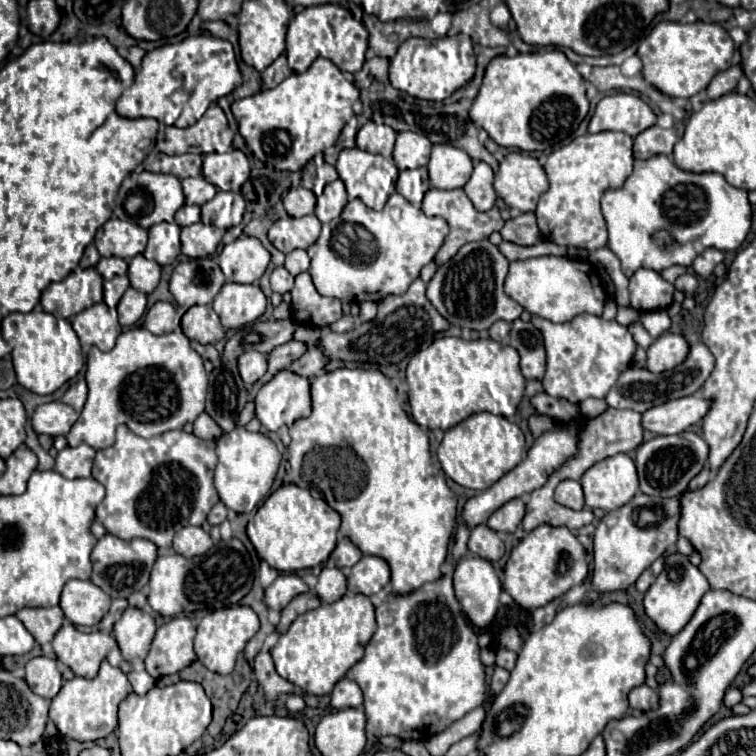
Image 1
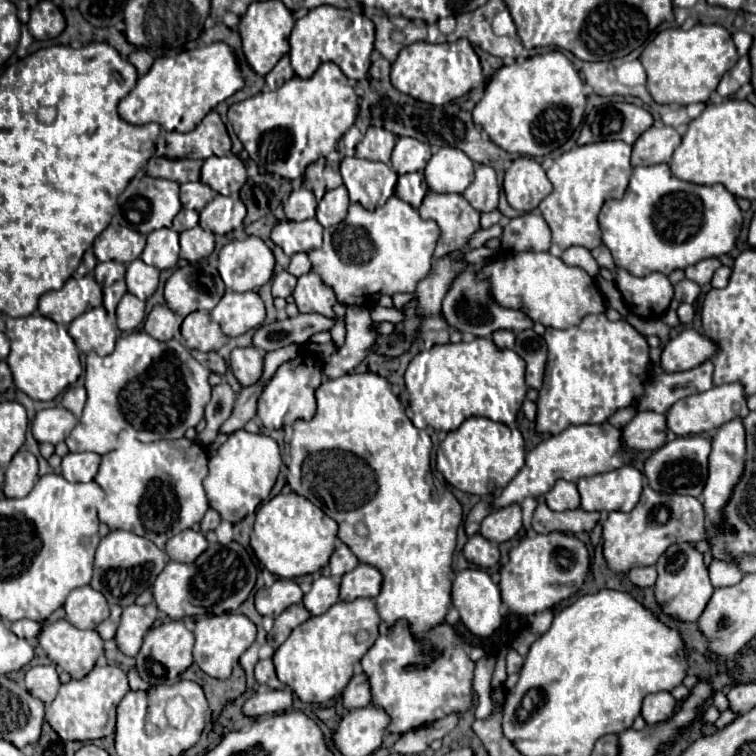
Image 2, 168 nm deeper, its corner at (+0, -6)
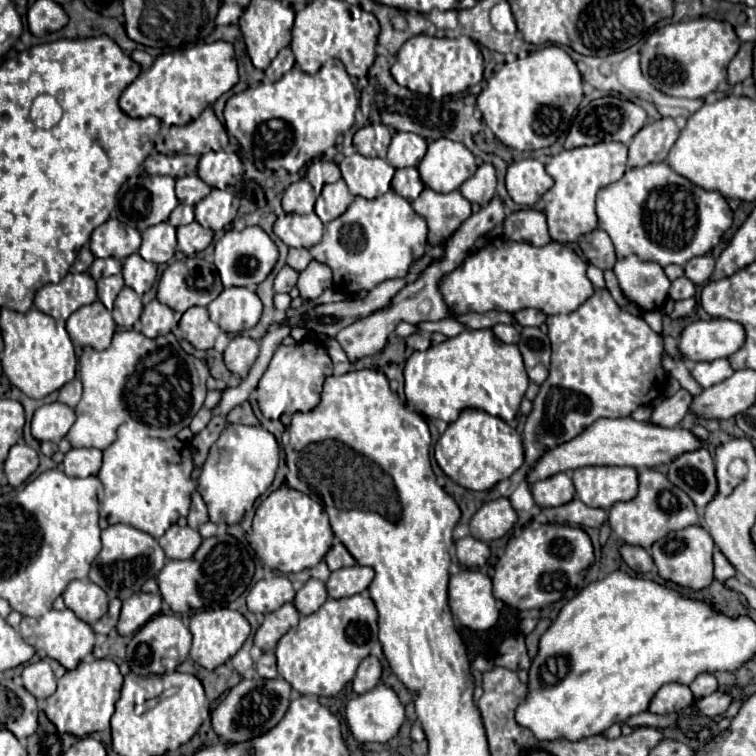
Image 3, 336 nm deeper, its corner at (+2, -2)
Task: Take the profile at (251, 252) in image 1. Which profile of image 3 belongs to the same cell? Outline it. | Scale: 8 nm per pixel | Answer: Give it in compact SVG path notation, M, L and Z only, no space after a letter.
M246 226L244 230L228 230L214 248L214 266L220 272L222 284L228 286L244 286L256 288L274 268L278 260L278 248L272 238L260 226Z

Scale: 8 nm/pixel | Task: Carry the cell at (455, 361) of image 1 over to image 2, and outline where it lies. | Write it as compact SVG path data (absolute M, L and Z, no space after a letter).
M476 338L472 342L449 342L416 354L406 368L406 390L416 422L452 432L472 416L512 424L528 386L524 382L524 360L514 350L500 350L492 338Z

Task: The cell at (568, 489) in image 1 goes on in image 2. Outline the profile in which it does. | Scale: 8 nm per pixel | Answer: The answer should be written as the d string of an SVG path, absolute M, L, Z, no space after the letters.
M558 480L556 486L546 494L546 504L550 510L556 510L556 512L580 508L580 494L578 494L576 484Z

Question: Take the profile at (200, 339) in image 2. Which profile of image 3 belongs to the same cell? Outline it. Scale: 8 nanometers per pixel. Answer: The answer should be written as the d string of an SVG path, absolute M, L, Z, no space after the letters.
M192 306L180 318L182 336L196 348L196 350L210 350L220 336L220 328L208 318L208 310L200 306Z

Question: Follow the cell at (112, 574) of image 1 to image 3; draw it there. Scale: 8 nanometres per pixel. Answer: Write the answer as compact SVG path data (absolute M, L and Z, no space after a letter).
M114 524L102 530L102 552L96 556L90 568L90 580L98 584L110 598L130 598L140 592L142 584L152 576L158 576L166 562L164 550L158 540L142 530L136 530L128 524Z

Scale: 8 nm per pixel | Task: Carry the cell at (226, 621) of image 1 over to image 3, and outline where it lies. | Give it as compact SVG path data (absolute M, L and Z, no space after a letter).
M207 608L196 612L190 618L190 632L192 632L192 648L190 658L204 666L206 670L214 670L222 666L226 660L230 660L244 644L244 640L250 636L250 624L248 620L230 608Z

